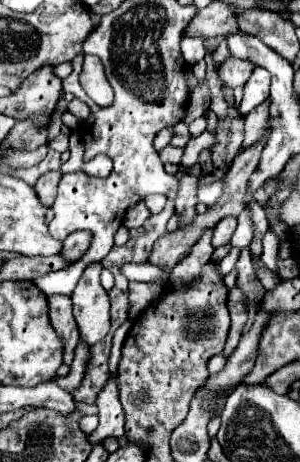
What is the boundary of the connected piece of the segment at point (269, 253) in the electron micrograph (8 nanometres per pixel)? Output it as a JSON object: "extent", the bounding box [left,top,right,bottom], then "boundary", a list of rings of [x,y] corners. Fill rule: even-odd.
{"extent":[261,231,279,272],"boundary":[[[268,231],[263,238],[263,251],[261,259],[267,268],[271,268],[273,272],[277,272],[277,253],[279,248],[279,241],[277,235]]]}

